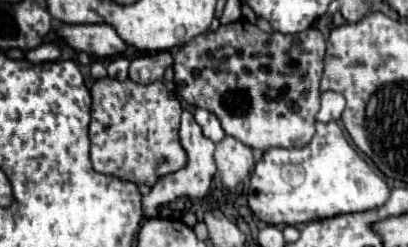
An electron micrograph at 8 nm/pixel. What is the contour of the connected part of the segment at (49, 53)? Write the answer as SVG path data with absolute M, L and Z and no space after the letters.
M41 44L35 50L27 52L27 60L31 64L41 64L41 62L53 62L59 58L59 46L57 44Z

